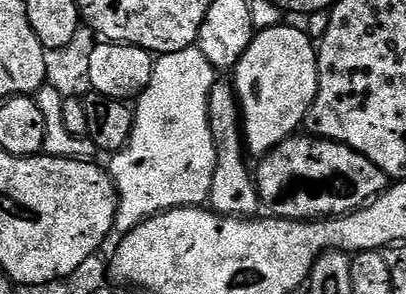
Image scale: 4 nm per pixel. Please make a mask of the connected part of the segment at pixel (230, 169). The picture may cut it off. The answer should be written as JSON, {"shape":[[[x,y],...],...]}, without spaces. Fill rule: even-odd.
{"shape":[[[219,80],[212,86],[211,96],[208,98],[208,118],[212,140],[216,145],[215,175],[212,176],[208,205],[214,213],[222,217],[254,217],[261,208],[260,198],[251,168],[245,162],[247,151],[240,102],[230,81]]]}

